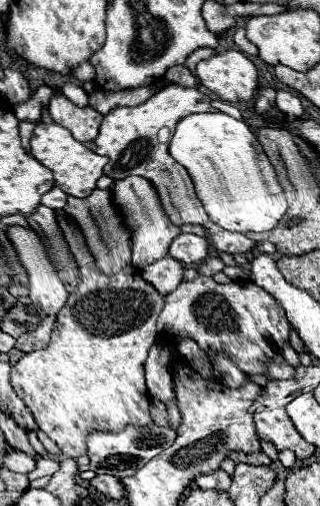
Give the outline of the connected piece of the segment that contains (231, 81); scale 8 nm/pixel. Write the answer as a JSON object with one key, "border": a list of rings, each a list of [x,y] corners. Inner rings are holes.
{"border":[[[225,51],[195,69],[201,85],[223,101],[249,101],[257,91],[257,69],[241,51]]]}

